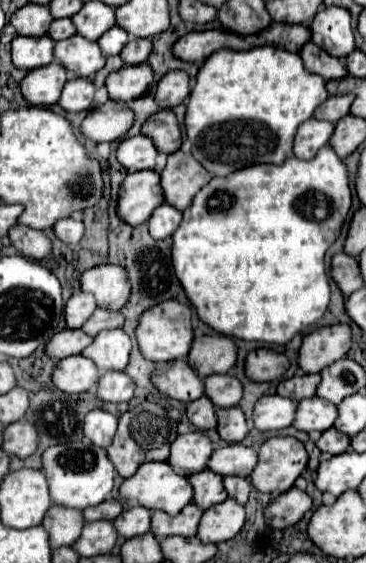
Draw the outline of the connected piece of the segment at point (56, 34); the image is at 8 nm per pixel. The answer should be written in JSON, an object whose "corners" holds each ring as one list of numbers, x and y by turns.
{"corners":[[61,18,61,20,53,20,51,28,47,30,47,36,51,36,53,40,65,40,69,36,75,34,75,26,69,18]]}

